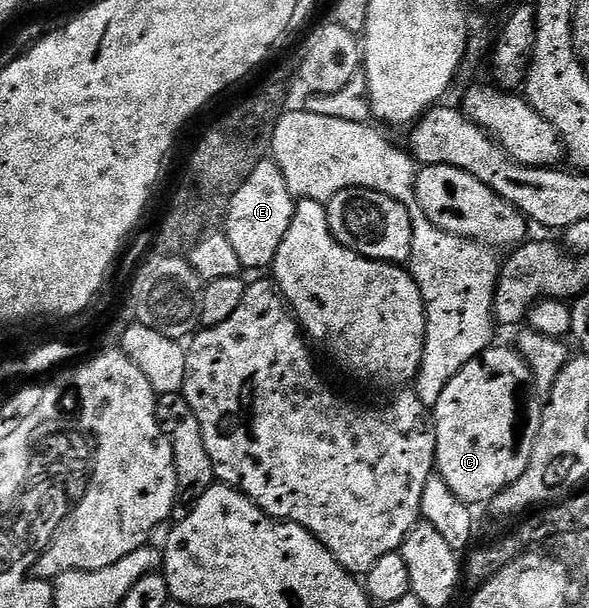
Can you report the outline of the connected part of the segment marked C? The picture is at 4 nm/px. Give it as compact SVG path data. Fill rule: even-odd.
M495 344L489 349L485 349L479 357L474 357L461 371L452 379L452 383L448 383L448 387L444 387L444 391L440 394L440 399L432 407L432 420L435 424L436 431L436 473L437 476L444 479L444 483L448 483L448 487L452 487L452 491L466 505L477 507L485 503L493 502L496 495L500 495L500 491L504 491L512 483L516 483L516 479L520 479L520 475L524 475L524 471L528 467L528 463L532 459L532 451L536 447L536 439L538 432L542 426L542 410L544 408L543 398L540 396L539 390L534 384L534 373L530 370L530 364L526 358L518 352L517 348L506 345Z

